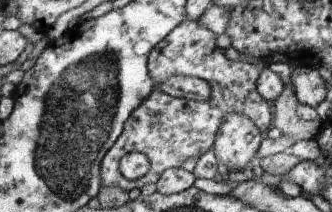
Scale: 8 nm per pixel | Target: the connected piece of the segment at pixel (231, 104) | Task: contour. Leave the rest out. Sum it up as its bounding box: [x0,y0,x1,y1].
[101,21,273,191]

